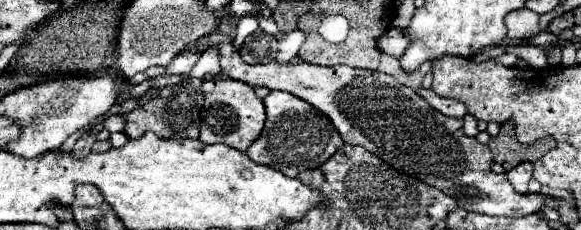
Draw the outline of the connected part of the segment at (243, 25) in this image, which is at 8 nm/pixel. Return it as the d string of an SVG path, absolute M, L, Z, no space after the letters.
M241 18L236 27L235 37L233 39L233 45L237 50L241 49L245 38L255 30L259 28L259 22L257 18Z

